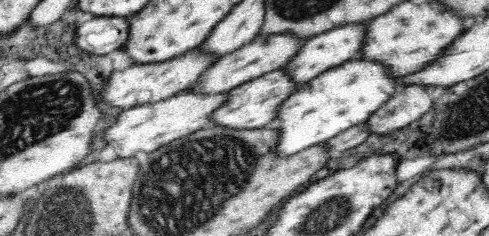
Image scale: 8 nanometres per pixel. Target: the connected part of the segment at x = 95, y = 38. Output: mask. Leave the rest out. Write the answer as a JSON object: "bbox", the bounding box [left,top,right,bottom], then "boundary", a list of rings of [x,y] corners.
{"bbox":[73,17,128,56],"boundary":[[[93,17],[78,26],[73,44],[88,55],[104,56],[120,49],[128,39],[127,17]]]}

